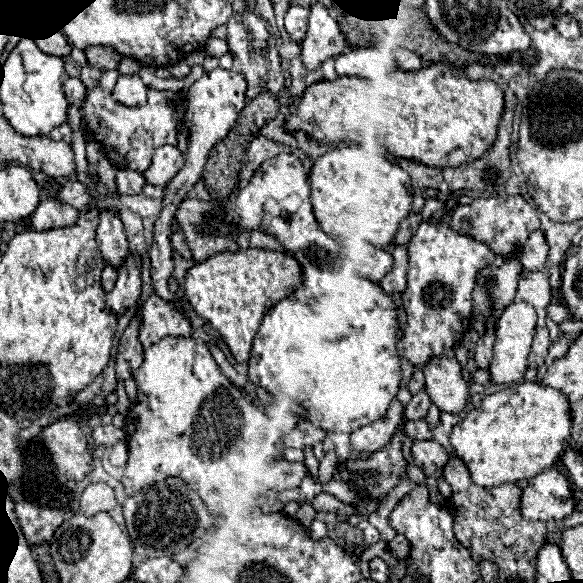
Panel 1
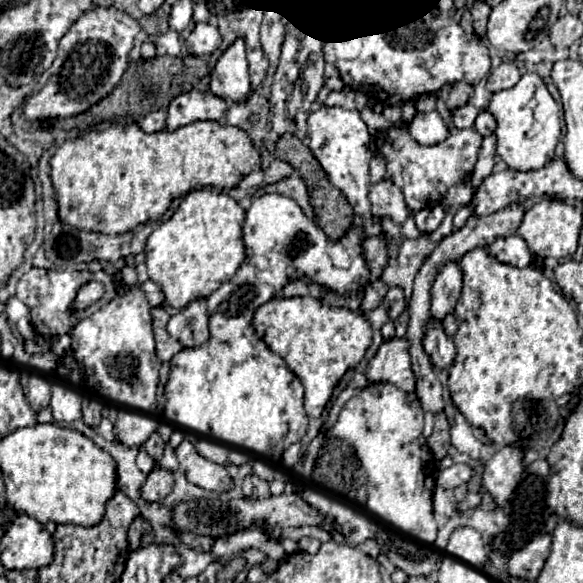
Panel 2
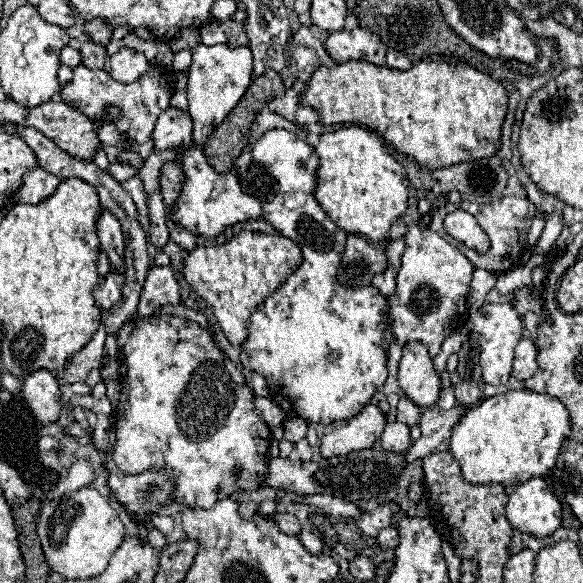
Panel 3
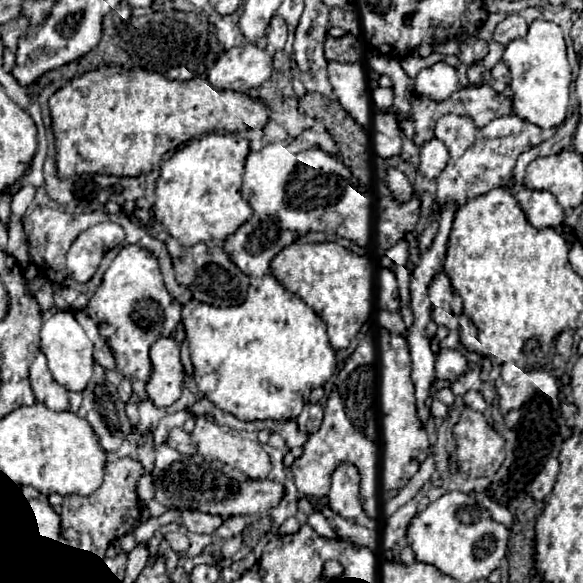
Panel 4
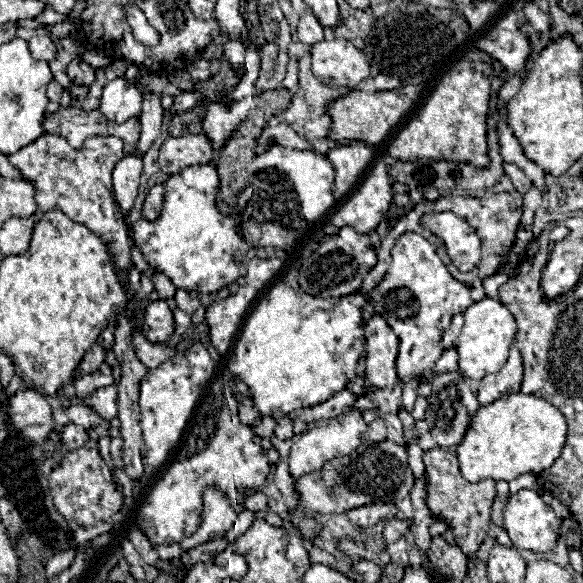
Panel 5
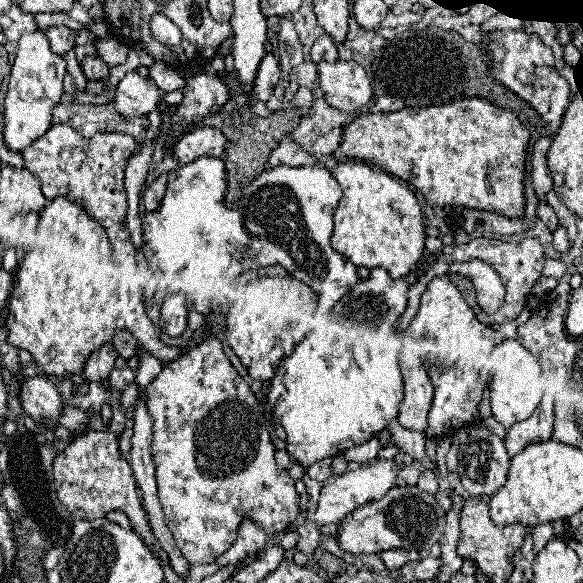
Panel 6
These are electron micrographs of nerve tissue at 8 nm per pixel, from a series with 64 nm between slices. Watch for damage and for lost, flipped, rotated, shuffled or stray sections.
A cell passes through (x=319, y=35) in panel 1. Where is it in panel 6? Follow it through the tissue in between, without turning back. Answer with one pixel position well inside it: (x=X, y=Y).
(x=332, y=8)

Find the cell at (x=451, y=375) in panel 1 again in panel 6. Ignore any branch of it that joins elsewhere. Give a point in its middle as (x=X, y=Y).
(x=418, y=390)

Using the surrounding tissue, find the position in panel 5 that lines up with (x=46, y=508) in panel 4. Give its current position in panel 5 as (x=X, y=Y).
(x=512, y=496)

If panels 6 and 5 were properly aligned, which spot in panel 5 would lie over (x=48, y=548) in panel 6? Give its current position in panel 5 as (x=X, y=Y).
(x=46, y=559)

